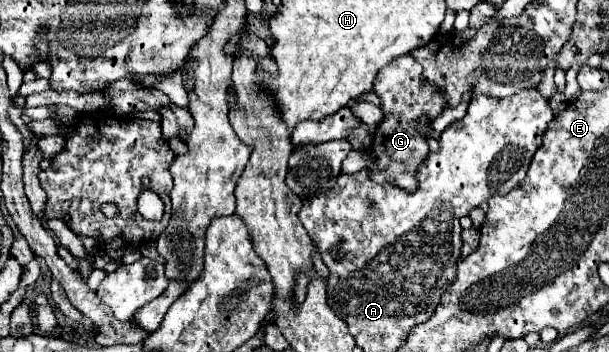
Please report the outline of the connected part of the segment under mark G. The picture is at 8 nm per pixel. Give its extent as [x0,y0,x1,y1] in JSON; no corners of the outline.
[368,54,446,194]

